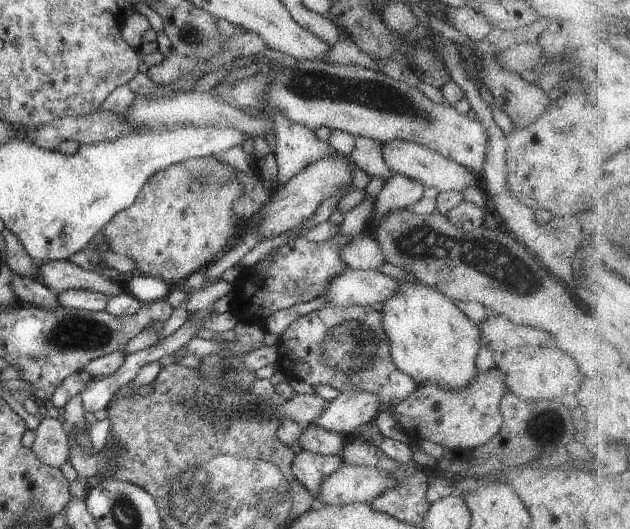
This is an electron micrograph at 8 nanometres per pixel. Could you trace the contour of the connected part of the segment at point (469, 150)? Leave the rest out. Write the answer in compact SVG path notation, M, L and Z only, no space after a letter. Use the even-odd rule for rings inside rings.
M295 58L289 59L284 66L281 69L263 67L257 75L241 79L233 85L223 80L213 88L213 93L234 108L246 110L255 107L262 111L261 101L267 101L275 109L281 109L281 115L289 121L312 130L329 127L382 143L389 140L418 143L459 165L469 167L477 175L482 173L489 135L477 118L471 119L459 113L451 104L441 105L431 101L425 93L405 81L397 81L361 66L329 65L320 59Z

